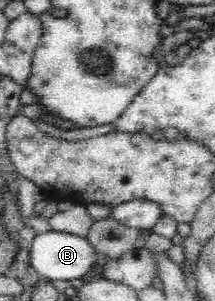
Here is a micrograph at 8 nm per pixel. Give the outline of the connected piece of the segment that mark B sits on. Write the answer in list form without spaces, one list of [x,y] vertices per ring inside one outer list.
[[[49,230],[46,233],[39,233],[30,244],[30,260],[32,267],[40,277],[45,277],[54,281],[70,281],[71,279],[81,279],[98,259],[96,248],[88,242],[87,237],[80,235],[70,235],[58,231]]]

